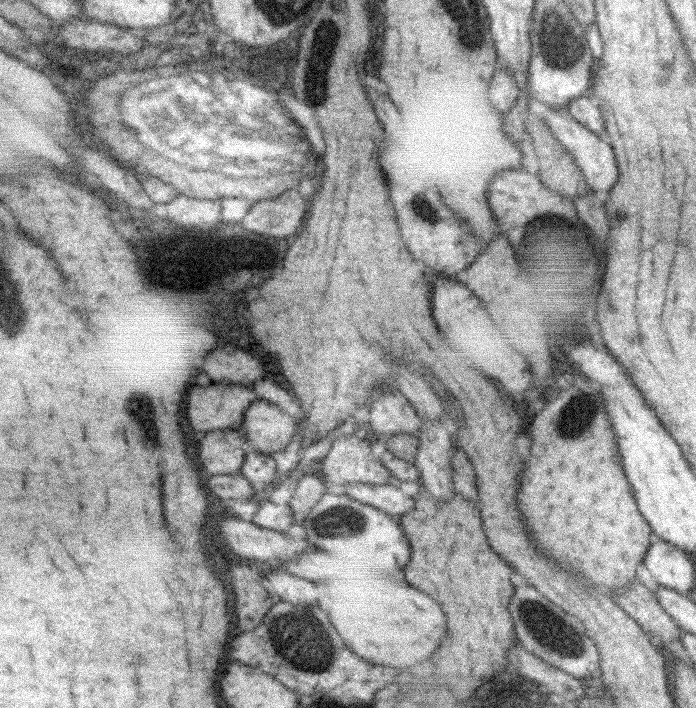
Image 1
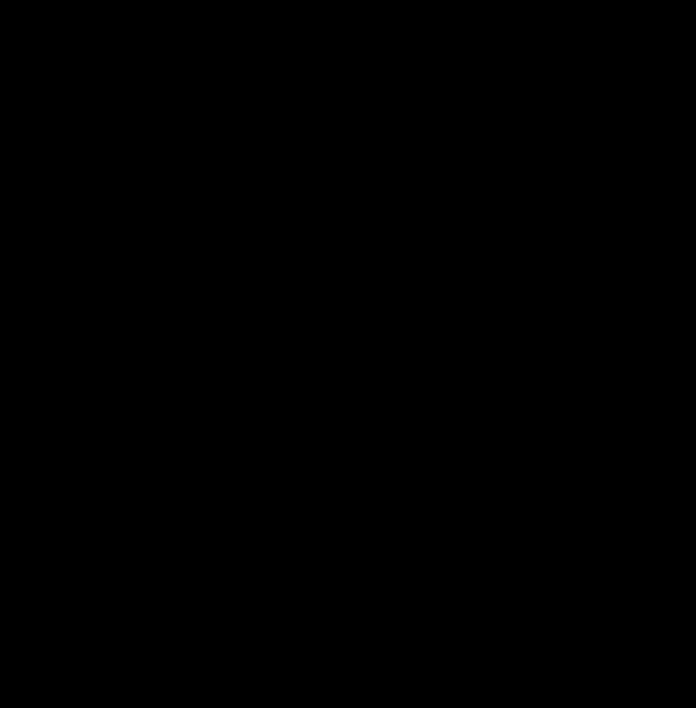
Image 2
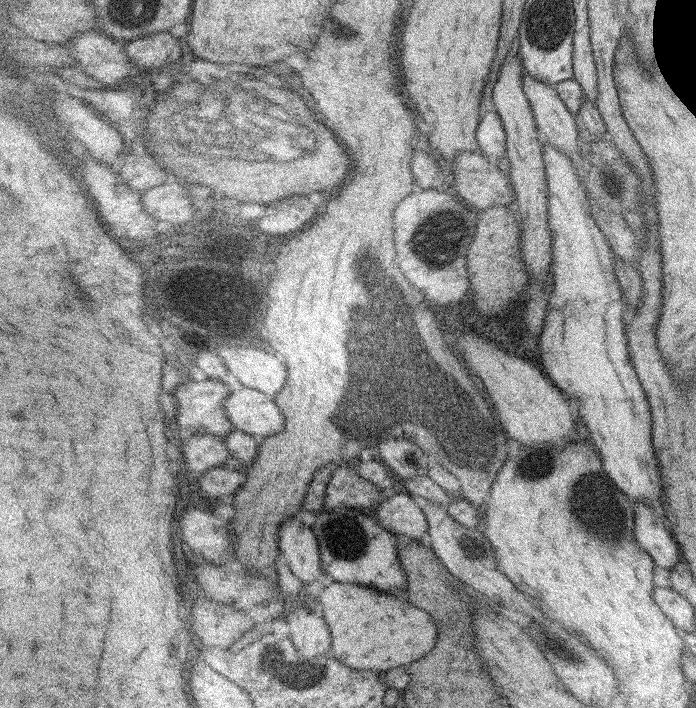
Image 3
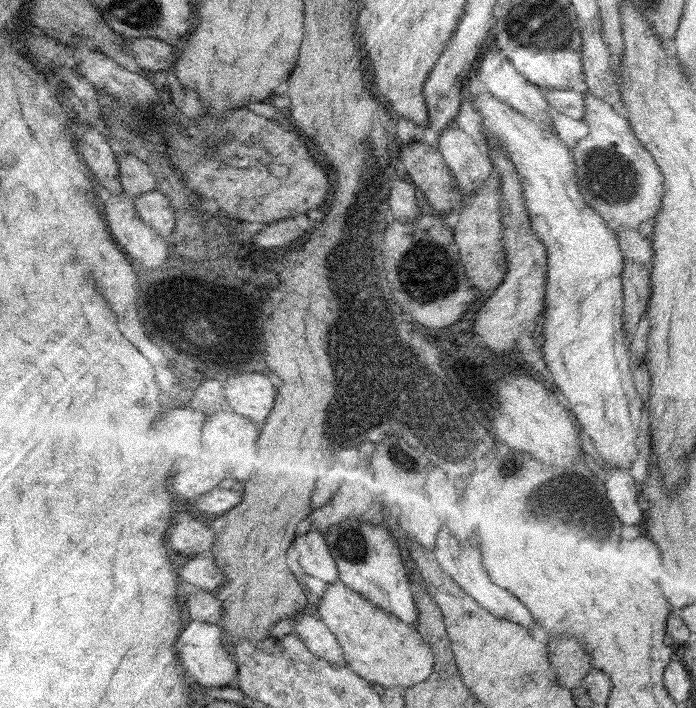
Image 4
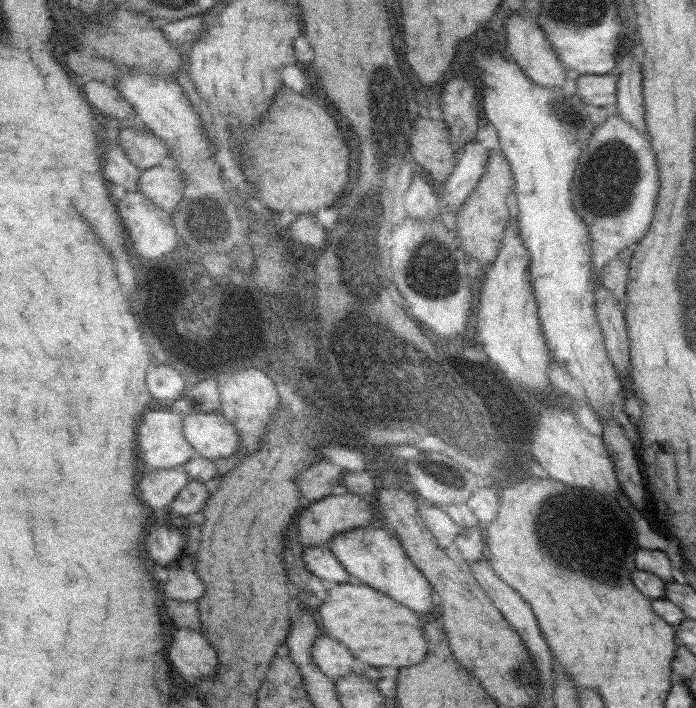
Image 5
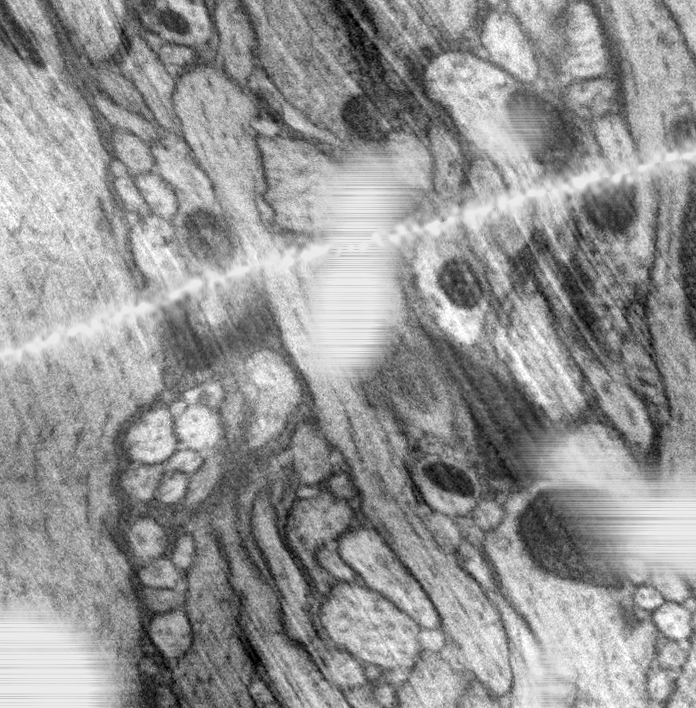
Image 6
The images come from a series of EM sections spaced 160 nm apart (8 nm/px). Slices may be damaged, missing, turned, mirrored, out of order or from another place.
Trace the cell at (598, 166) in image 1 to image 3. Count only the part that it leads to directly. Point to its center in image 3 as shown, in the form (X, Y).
(554, 120)

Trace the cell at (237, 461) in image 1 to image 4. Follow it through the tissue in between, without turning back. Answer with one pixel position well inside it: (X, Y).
(201, 478)

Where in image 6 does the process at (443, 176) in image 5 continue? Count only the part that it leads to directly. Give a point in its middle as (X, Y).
(412, 162)

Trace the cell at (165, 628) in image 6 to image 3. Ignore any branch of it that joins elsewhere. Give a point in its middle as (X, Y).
(220, 700)

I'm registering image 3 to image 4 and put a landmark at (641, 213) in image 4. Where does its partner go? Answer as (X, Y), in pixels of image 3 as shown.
(642, 230)

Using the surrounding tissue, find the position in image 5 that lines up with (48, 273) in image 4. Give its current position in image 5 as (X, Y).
(47, 242)

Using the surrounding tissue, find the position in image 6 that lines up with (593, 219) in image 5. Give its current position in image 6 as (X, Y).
(602, 236)

